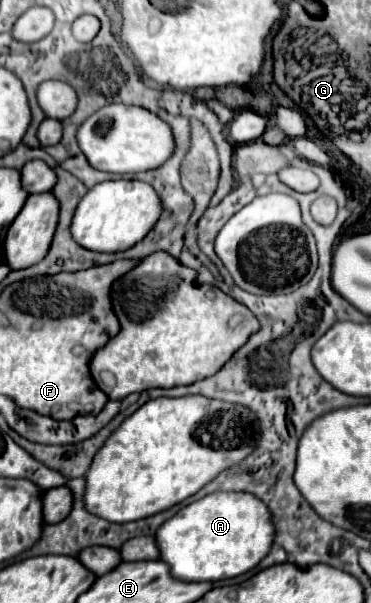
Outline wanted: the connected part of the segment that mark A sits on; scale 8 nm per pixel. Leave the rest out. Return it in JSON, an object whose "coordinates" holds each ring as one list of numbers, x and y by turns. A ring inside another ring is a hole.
{"coordinates":[[215,492,201,500,187,504,173,518,165,520,155,534,155,542,159,548,159,560,169,564,173,578,183,580,183,582,215,582,221,578,225,580,225,578,245,574,247,570,255,568,259,560,271,548,273,524,271,524,269,510,259,498,247,492,239,492,239,494,237,492]]}

